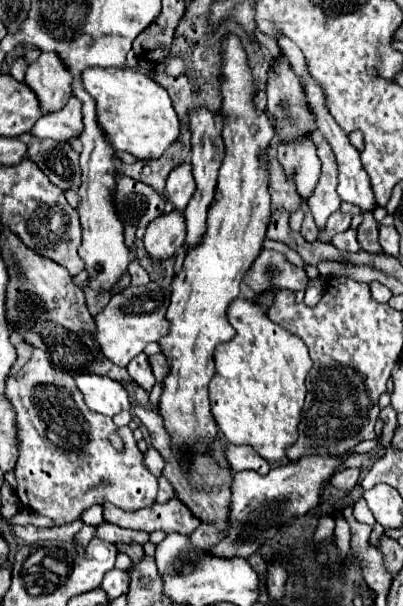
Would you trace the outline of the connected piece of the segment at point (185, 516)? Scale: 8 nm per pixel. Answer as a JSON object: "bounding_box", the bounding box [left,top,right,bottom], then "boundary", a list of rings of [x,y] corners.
{"bounding_box":[103,498,199,534],"boundary":[[[171,498],[165,504],[153,504],[149,508],[141,508],[135,512],[125,512],[105,502],[103,520],[115,526],[121,526],[121,528],[143,530],[143,532],[163,530],[163,532],[193,534],[195,528],[199,526],[199,520],[177,498]]]}

